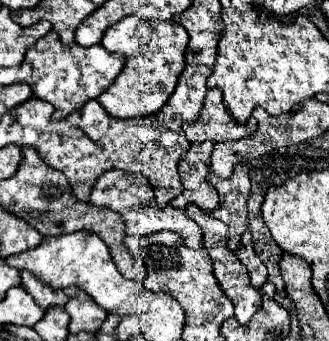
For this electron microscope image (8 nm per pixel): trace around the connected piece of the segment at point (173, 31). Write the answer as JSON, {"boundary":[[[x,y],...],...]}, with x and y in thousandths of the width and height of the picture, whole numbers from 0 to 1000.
{"boundary":[[[389,47],[389,53],[371,53],[365,65],[340,70],[322,88],[304,135],[316,135],[328,152],[340,152],[340,147],[365,152],[383,170],[383,194],[365,211],[365,223],[347,235],[347,246],[298,282],[298,299],[347,346],[426,346],[426,340],[450,340],[450,334],[486,323],[511,299],[511,287],[523,282],[535,240],[541,240],[541,223],[565,194],[559,152],[571,135],[571,94],[535,65],[486,65],[486,59],[450,65],[450,59],[426,59],[419,47]]]}

